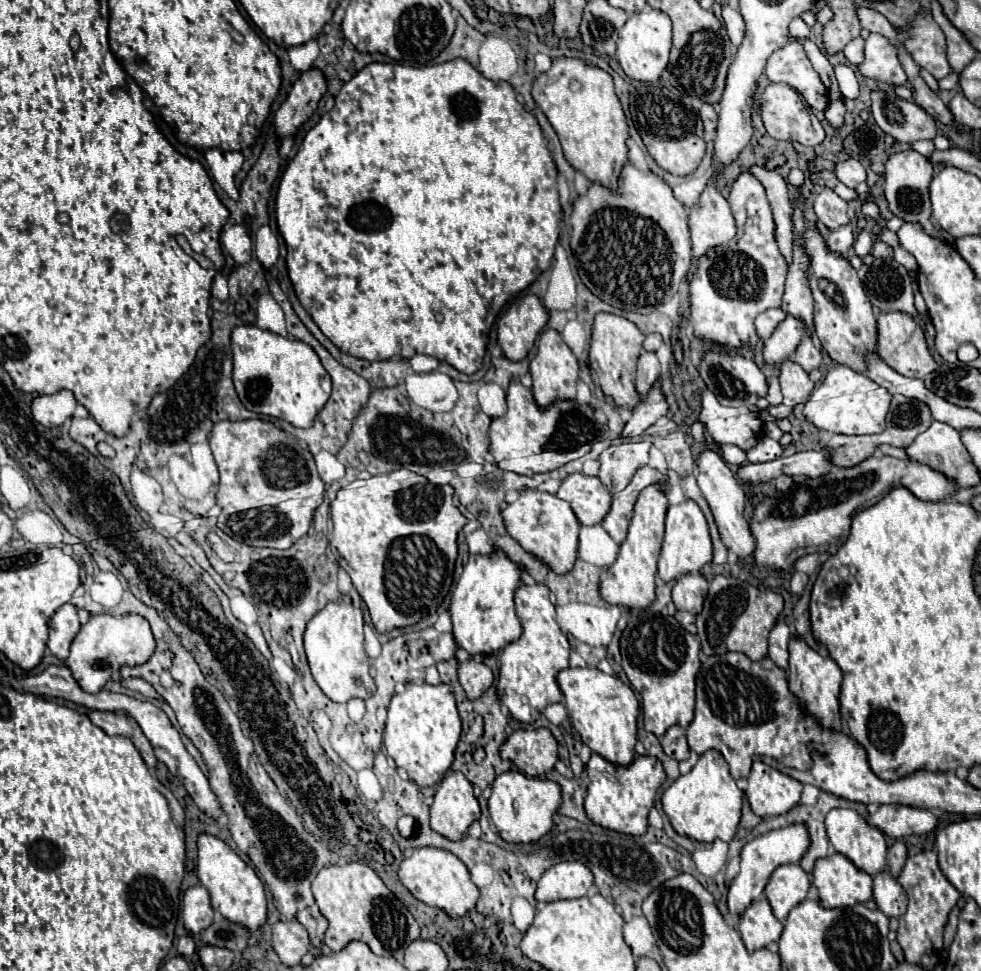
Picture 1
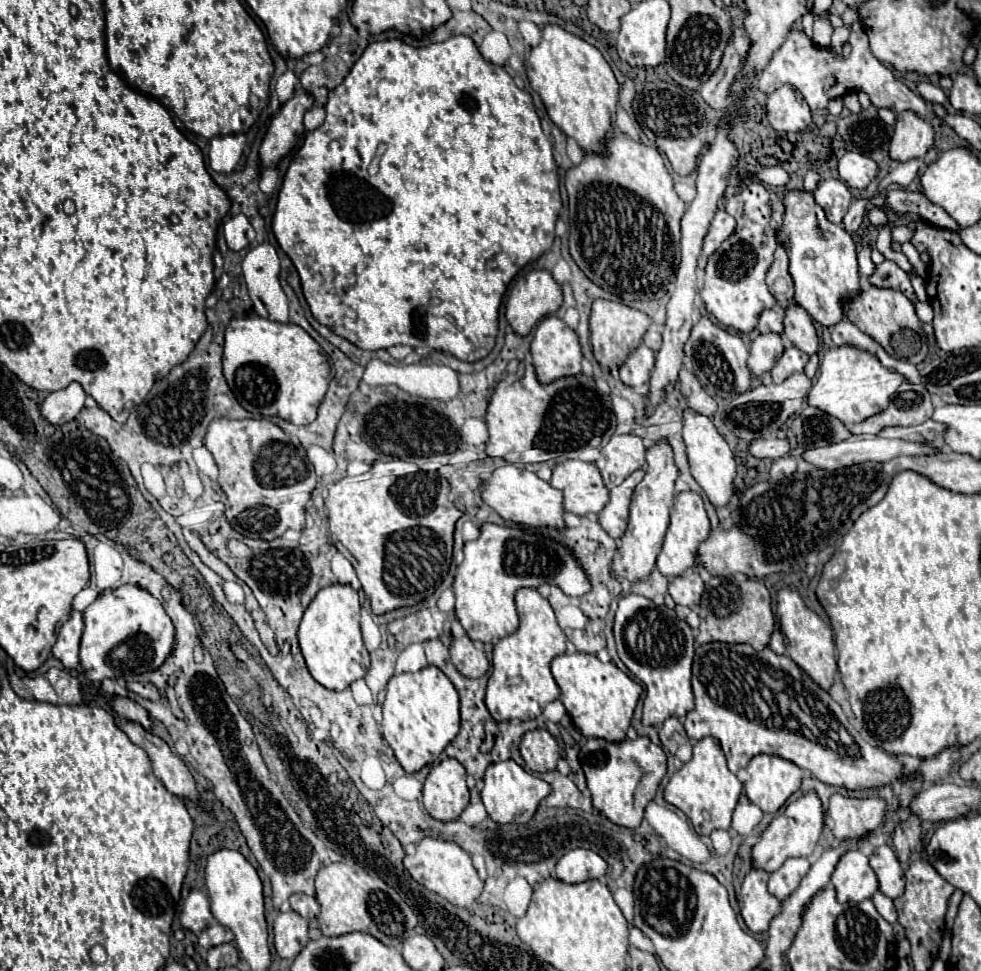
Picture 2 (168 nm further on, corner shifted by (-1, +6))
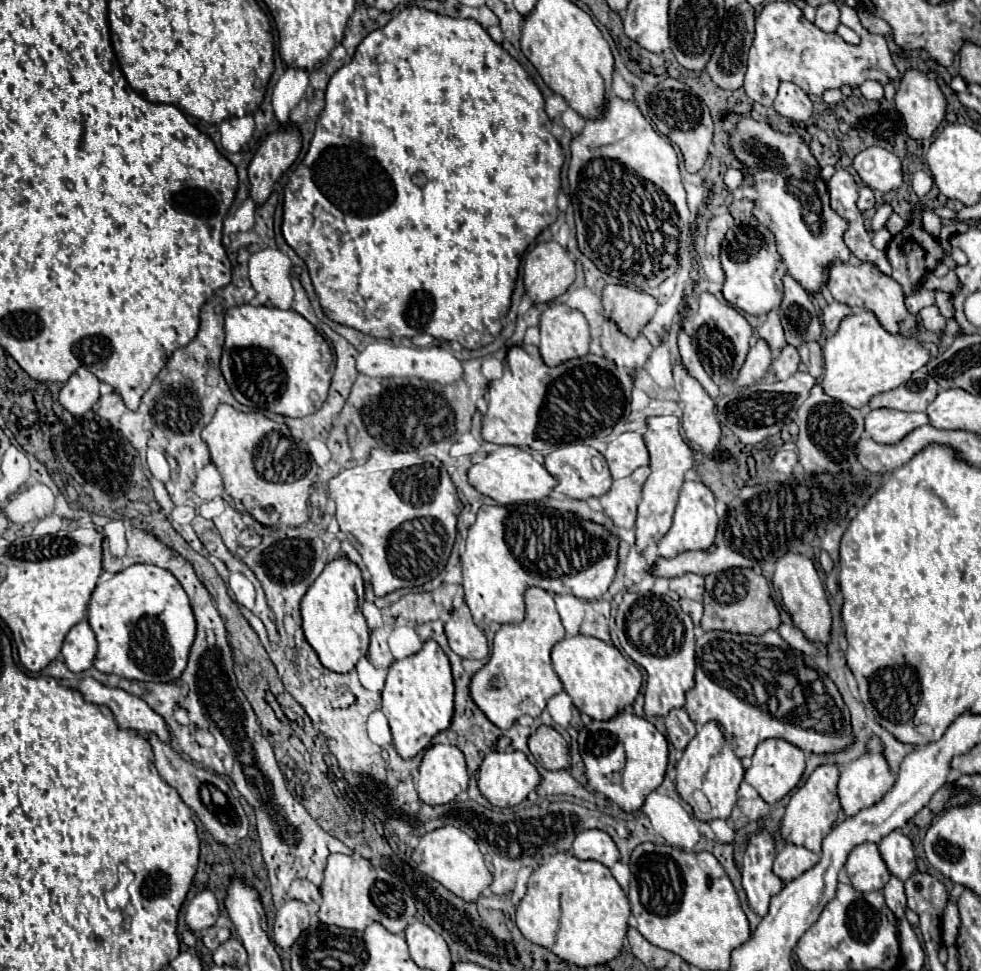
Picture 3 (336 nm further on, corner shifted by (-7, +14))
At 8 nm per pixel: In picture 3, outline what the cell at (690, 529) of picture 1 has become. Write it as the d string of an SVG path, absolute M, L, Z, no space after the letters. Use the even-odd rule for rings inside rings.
M685 482L679 492L679 502L673 516L673 526L669 532L657 542L659 556L673 558L685 550L707 550L717 534L717 514L715 514L715 496L709 486L703 482Z

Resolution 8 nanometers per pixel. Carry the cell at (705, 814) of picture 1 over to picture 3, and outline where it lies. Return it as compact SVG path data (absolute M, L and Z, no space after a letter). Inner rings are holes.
M707 722L697 730L695 738L683 750L683 756L677 762L675 770L677 770L677 782L675 782L677 792L693 808L693 812L695 812L695 816L699 820L711 822L715 818L723 818L723 820L729 818L729 814L731 814L731 810L733 810L733 806L737 802L737 788L739 788L741 780L743 780L745 770L741 766L741 760L733 754L733 748L725 740L725 736L719 730L717 722ZM697 790L701 790L707 796L709 804L711 804L711 810L707 814L699 812L699 808L697 808L697 804L693 800L693 794Z

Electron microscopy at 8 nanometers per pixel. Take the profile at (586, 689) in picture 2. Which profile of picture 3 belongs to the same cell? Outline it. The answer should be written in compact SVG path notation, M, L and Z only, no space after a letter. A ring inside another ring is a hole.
M565 636L553 646L551 662L573 704L579 708L579 712L585 712L593 720L609 720L617 712L631 706L643 682L635 664L625 660L613 644L593 636Z

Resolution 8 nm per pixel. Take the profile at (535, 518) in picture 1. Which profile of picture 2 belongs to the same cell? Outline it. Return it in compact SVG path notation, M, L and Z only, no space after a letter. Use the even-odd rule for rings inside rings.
M505 464L493 472L493 476L483 486L483 500L505 520L527 528L555 528L563 530L563 494L551 488L547 482L537 478L533 472L517 468L513 464Z

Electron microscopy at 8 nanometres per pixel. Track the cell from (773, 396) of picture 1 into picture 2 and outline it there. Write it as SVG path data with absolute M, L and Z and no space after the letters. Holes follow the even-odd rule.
M791 346L789 350L785 350L785 354L781 356L781 360L771 370L773 384L783 382L785 378L789 378L795 372L803 372L803 368L805 368L807 362L809 362L809 354L803 354L799 348Z

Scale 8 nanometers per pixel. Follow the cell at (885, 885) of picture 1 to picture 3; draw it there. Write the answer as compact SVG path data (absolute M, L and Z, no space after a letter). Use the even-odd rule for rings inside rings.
M893 830L879 842L879 852L893 876L899 880L907 880L915 870L915 852L913 842L901 832Z

